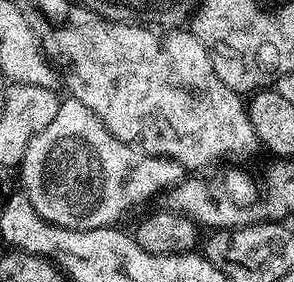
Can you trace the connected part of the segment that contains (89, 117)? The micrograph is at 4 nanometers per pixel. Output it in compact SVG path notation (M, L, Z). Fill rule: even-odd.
M67 97L60 102L57 117L53 117L53 121L49 121L49 125L45 125L45 129L41 129L33 141L29 141L17 174L23 178L21 190L29 197L33 209L45 217L45 221L61 229L88 231L116 226L118 219L125 218L134 207L139 207L142 203L149 202L154 195L182 183L185 169L177 161L164 159L162 155L148 155L132 144L113 137L113 133L101 125L93 109L81 105L81 101Z

